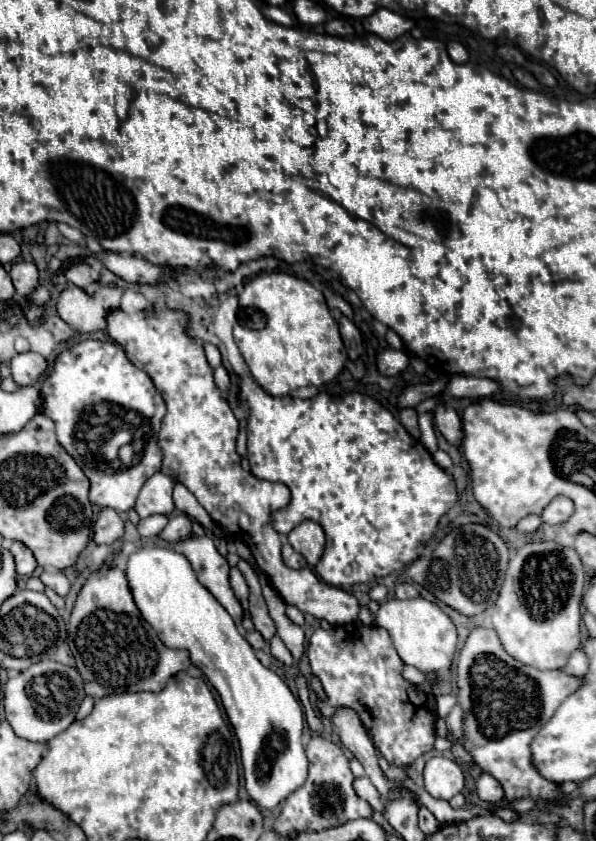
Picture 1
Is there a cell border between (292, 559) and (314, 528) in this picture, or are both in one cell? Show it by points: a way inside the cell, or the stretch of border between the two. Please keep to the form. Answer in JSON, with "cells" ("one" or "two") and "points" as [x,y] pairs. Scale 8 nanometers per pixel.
{"cells":"two","points":[[284,538],[291,544],[291,547],[293,547],[293,549],[295,549],[297,553],[300,553],[305,558],[305,561],[307,562],[308,566]]}

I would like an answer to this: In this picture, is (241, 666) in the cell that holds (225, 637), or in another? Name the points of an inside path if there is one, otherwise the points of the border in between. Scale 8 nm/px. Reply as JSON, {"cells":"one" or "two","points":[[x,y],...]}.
{"cells":"one","points":[[224,657]]}

